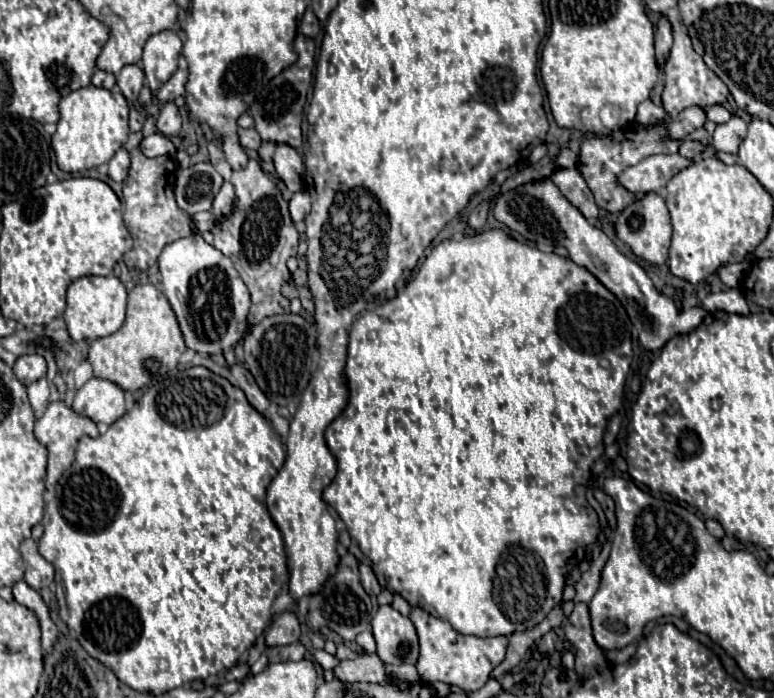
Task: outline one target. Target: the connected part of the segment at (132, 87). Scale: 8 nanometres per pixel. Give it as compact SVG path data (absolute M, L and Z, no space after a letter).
M127 65L117 75L117 85L129 103L137 101L143 83L145 83L145 73L139 65Z

